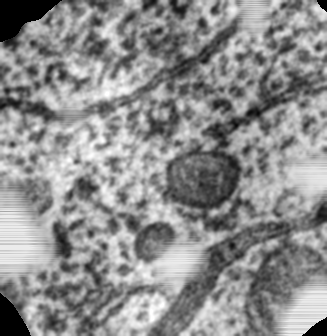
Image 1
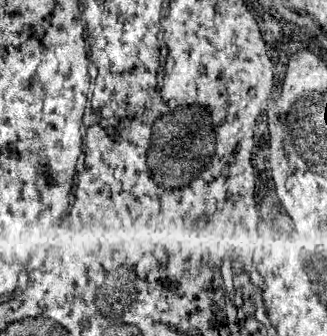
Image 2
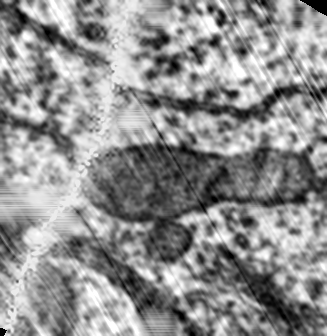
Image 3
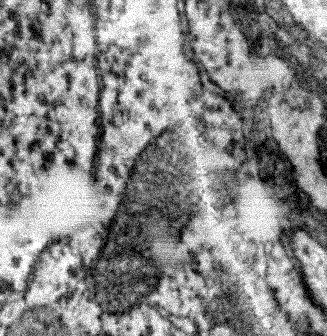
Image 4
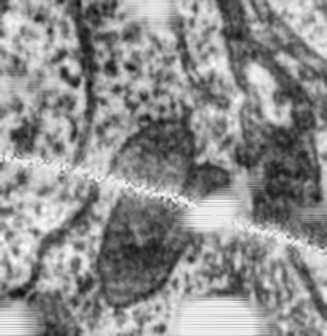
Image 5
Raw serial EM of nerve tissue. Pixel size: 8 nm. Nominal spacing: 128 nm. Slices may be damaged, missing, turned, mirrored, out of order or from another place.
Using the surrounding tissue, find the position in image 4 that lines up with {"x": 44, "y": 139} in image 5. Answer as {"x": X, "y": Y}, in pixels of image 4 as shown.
{"x": 56, "y": 150}

